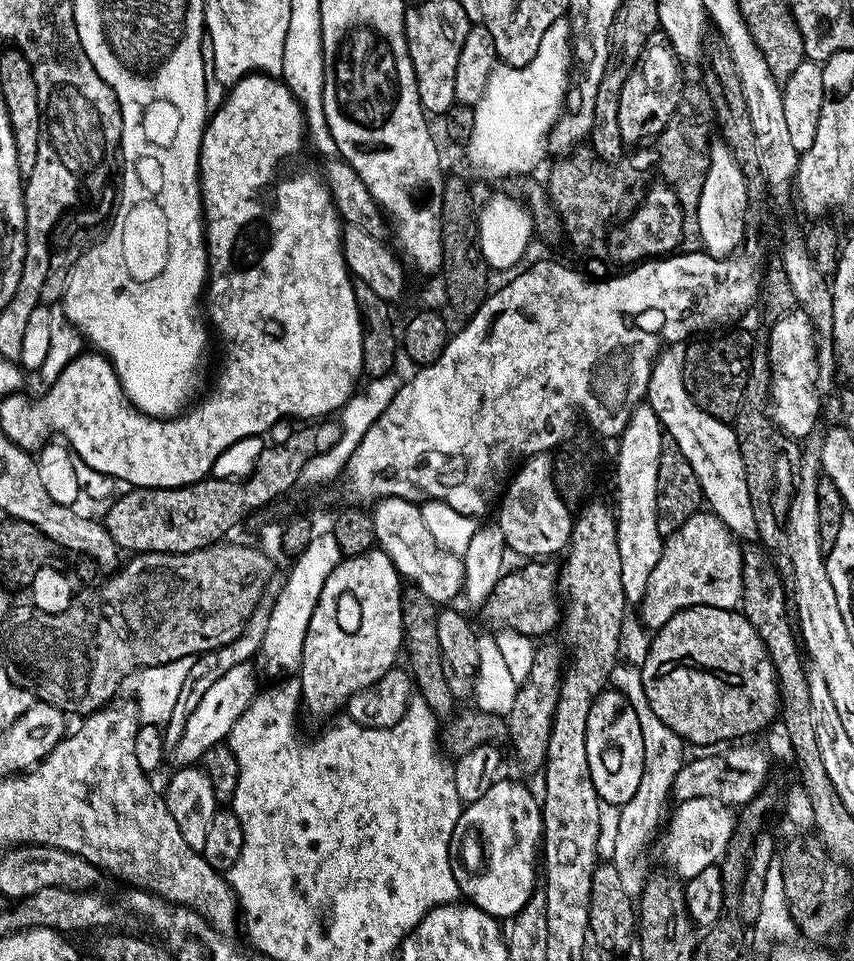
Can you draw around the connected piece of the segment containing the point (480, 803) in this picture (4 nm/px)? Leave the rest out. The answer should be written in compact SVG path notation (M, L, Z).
M497 779L484 795L477 795L472 805L461 811L458 822L454 826L450 854L454 878L458 882L461 893L476 907L497 918L513 918L526 906L538 884L538 872L532 867L538 864L538 849L542 844L544 818L542 804L524 784L516 780Z

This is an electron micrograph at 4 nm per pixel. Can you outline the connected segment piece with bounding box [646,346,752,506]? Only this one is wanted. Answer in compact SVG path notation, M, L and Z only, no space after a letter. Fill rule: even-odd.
M668 346L657 356L652 365L650 386L646 402L658 414L660 426L686 454L694 474L698 474L704 500L712 504L751 505L750 486L746 486L746 466L742 462L742 450L731 423L709 416L696 405L696 399L688 391L684 381L684 357L675 347Z

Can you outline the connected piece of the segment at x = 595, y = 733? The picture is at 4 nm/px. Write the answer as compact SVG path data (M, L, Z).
M605 690L590 706L590 718L586 722L586 758L594 790L605 805L619 806L634 798L638 782L644 773L644 743L642 726L634 706L630 706L623 691Z

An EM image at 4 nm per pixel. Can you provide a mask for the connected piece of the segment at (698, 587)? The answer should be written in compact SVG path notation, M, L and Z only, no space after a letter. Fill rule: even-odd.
M701 510L676 529L663 541L664 553L648 576L644 597L640 600L640 620L651 630L658 630L687 608L730 608L735 609L744 598L744 554L741 545L736 545L732 532L712 512Z

